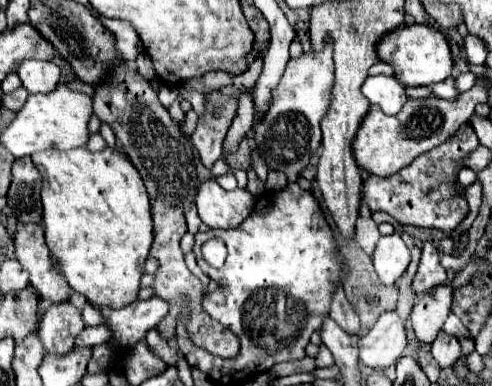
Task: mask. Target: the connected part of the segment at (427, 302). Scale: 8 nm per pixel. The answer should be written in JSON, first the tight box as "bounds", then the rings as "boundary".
{"bounds":[411,285,453,343],"boundary":[[[439,285],[435,289],[435,295],[423,295],[417,299],[413,311],[411,311],[411,321],[415,335],[421,343],[433,343],[437,333],[441,331],[441,325],[445,323],[449,311],[451,311],[451,299],[453,291],[451,285]]]}

